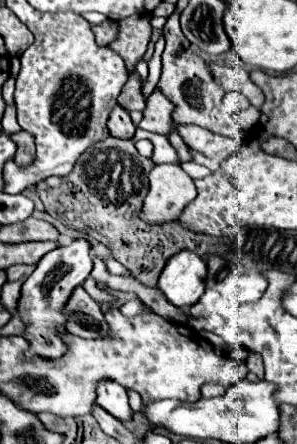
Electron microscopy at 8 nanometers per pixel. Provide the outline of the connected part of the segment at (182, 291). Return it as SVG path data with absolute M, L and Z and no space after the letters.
M180 250L170 256L162 268L158 276L158 288L174 306L188 308L202 296L204 278L206 262L190 250Z

